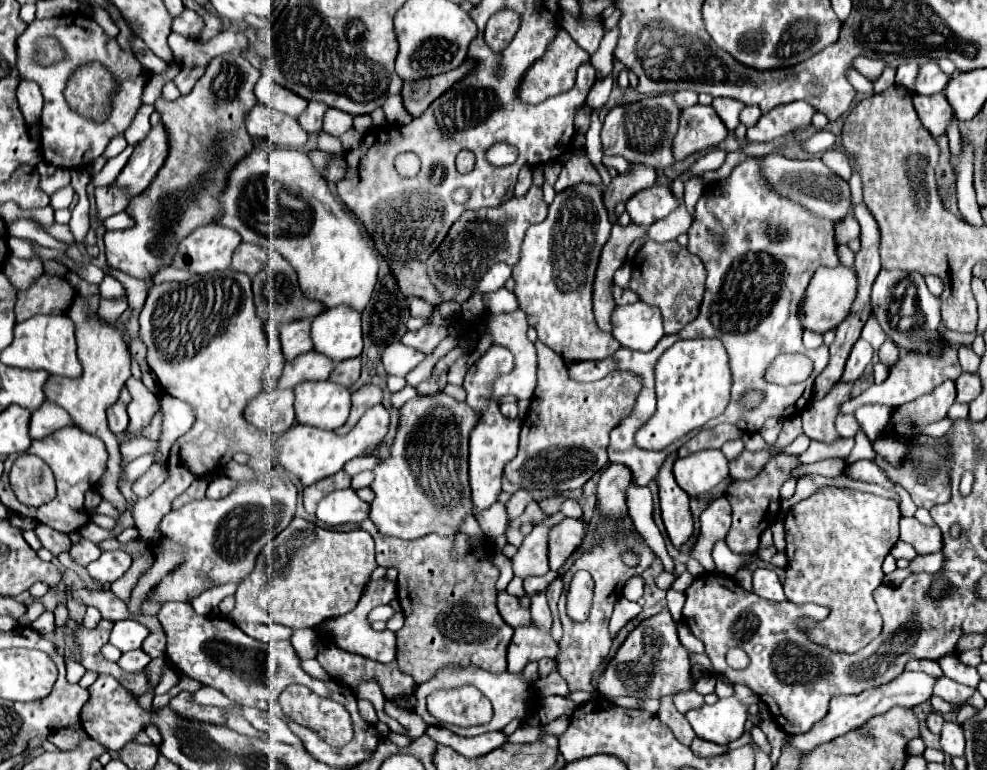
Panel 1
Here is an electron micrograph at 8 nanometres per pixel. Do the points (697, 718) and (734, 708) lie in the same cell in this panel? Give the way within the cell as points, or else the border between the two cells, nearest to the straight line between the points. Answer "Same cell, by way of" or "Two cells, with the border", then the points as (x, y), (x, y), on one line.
Same cell, by way of (708, 720)

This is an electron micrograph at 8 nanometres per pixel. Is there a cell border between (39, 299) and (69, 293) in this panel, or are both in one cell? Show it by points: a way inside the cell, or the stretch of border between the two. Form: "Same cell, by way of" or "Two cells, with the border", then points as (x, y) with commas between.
Same cell, by way of (53, 295)

